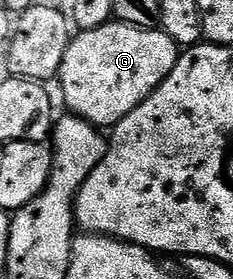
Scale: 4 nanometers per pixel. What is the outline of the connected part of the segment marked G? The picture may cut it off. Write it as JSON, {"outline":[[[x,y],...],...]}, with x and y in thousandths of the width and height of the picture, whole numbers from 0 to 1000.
{"outline":[[[468,72],[416,108],[343,108],[283,172],[283,201],[266,215],[266,244],[249,269],[258,323],[275,333],[275,366],[305,405],[361,423],[416,459],[476,459],[532,427],[592,373],[609,373],[730,272],[747,229],[781,190],[730,129],[695,104],[614,108],[536,79]]]}

